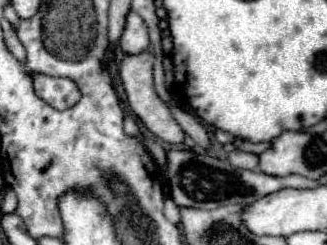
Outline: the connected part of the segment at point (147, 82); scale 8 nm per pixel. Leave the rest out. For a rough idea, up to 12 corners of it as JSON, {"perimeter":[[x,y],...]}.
{"perimeter":[[151,52],[125,56],[127,102],[149,132],[181,144],[185,132],[155,94]]}

